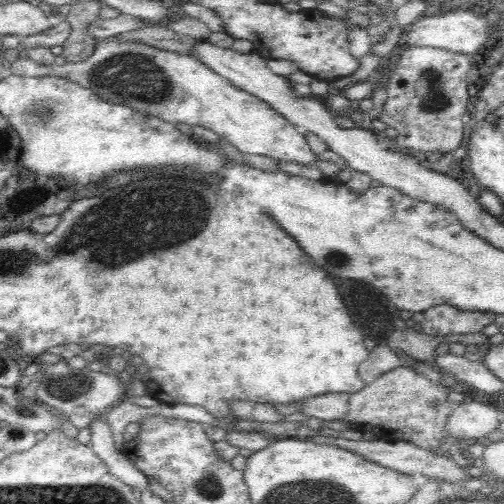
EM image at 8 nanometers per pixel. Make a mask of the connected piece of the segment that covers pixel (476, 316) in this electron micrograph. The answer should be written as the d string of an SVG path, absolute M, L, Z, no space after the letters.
M439 304L424 311L423 333L428 336L446 334L478 334L494 322L496 313L466 312L449 304Z

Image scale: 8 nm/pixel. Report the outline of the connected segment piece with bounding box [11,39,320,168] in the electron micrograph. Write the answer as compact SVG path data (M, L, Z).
M105 39L98 40L94 54L84 62L69 62L60 66L55 63L44 65L34 62L30 57L18 57L12 59L11 74L21 77L64 77L64 79L72 81L82 88L90 89L110 104L126 105L128 108L144 113L145 116L158 117L160 120L168 121L173 125L188 124L188 126L208 128L208 130L216 132L218 136L226 138L226 142L236 146L240 152L267 156L278 164L282 161L312 168L320 160L317 157L318 154L310 149L304 138L304 133L300 133L288 119L263 100L234 87L224 77L217 75L212 69L190 55L175 54L138 43L109 42Z

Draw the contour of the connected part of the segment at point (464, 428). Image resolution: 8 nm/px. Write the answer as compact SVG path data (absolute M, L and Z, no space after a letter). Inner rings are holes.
M464 401L455 405L444 427L446 427L449 436L458 439L458 441L468 439L471 442L495 432L498 428L499 418L498 412L492 406L480 402Z

